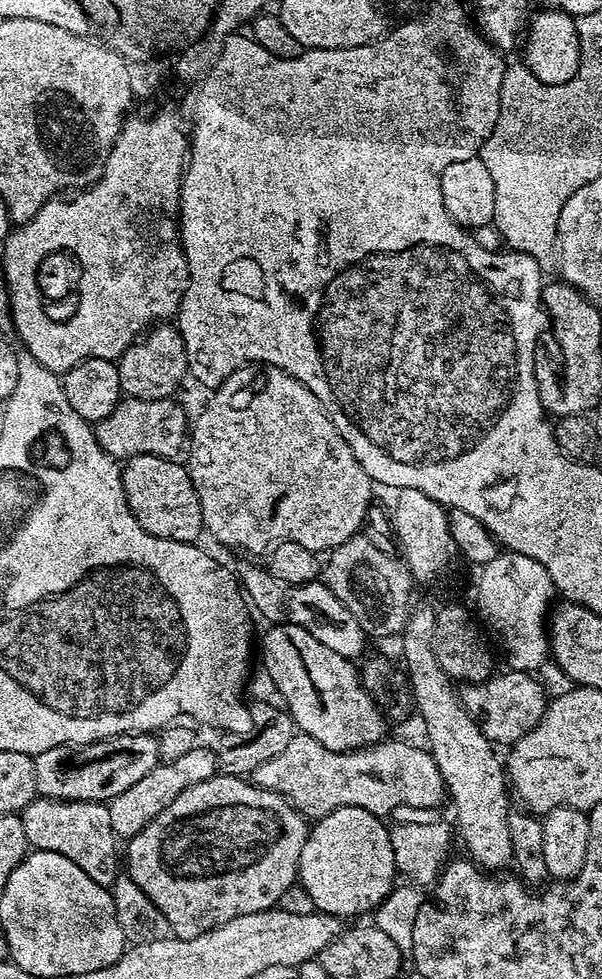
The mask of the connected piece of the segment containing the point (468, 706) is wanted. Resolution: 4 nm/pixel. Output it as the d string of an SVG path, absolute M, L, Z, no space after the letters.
M497 671L477 684L465 683L458 695L466 712L488 740L496 746L511 746L530 734L534 726L538 726L544 716L544 709L548 707L549 697L544 696L544 688L535 680L537 677L533 673L503 671Z

